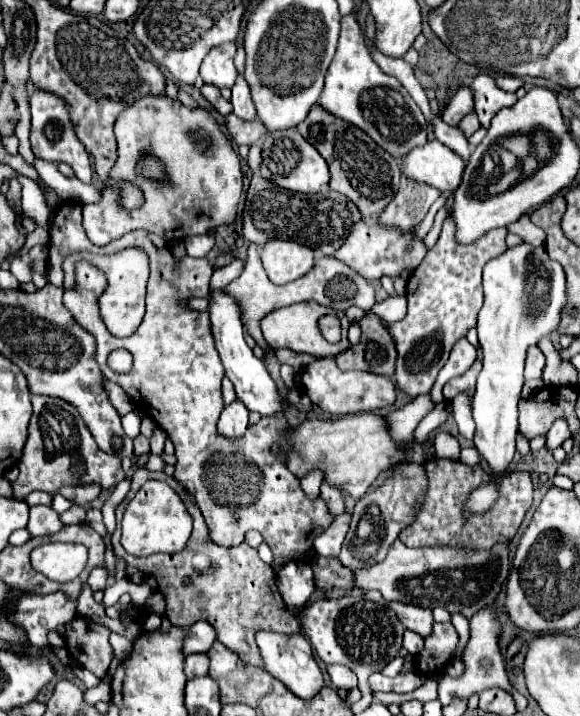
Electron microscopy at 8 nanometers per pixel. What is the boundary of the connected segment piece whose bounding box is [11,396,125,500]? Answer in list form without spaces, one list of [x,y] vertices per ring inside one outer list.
[[[31,396],[31,402],[33,402],[33,418],[29,426],[29,440],[25,444],[23,458],[19,462],[21,474],[11,484],[13,498],[25,500],[25,496],[35,490],[57,494],[61,486],[93,484],[93,482],[101,484],[103,488],[115,488],[121,480],[125,480],[121,460],[97,448],[89,428],[83,424],[83,418],[75,408],[51,396]]]

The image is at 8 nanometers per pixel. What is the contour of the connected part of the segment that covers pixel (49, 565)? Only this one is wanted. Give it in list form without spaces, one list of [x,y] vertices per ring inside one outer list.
[[[51,542],[31,552],[31,564],[35,570],[57,582],[75,580],[87,564],[87,550],[81,544]]]

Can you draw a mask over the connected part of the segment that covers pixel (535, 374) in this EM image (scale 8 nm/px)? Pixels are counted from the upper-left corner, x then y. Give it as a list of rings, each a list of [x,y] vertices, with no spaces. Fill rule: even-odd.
[[[529,348],[525,362],[525,378],[541,378],[545,366],[545,356],[539,348]]]

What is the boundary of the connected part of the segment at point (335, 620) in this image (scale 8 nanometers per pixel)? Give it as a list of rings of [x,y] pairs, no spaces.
[[[371,590],[335,600],[317,600],[315,604],[305,606],[301,614],[301,632],[311,640],[317,656],[327,666],[349,666],[359,678],[359,690],[363,694],[371,694],[367,680],[373,672],[381,672],[393,658],[399,656],[405,626],[391,610],[391,604],[383,600],[381,592]]]

